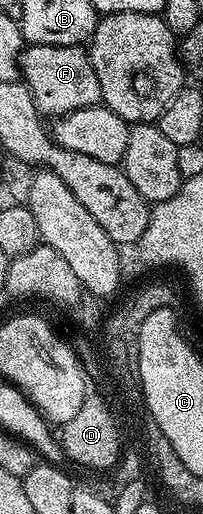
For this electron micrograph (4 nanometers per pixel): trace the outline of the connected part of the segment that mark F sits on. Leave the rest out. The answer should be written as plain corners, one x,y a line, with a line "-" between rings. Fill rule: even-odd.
28,45
20,54
20,67
36,111
45,118
66,117
102,102
102,87
98,87
98,75
94,75
92,59
84,45

